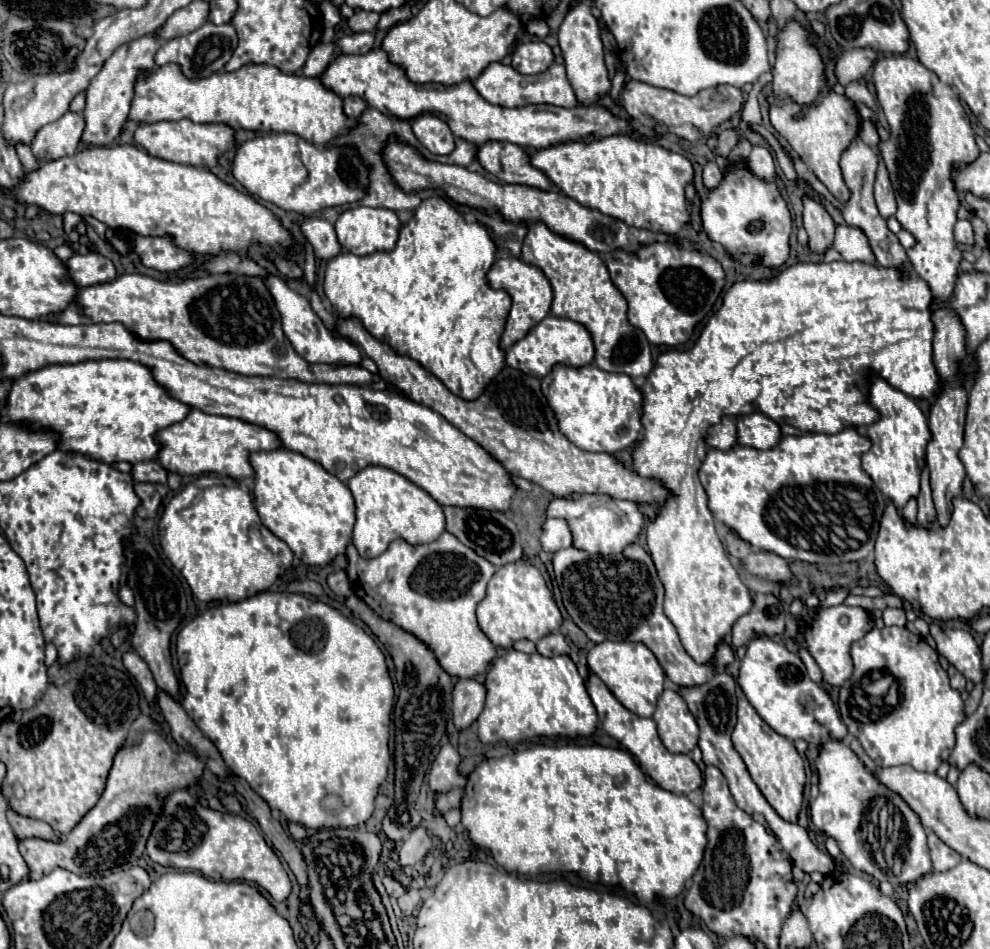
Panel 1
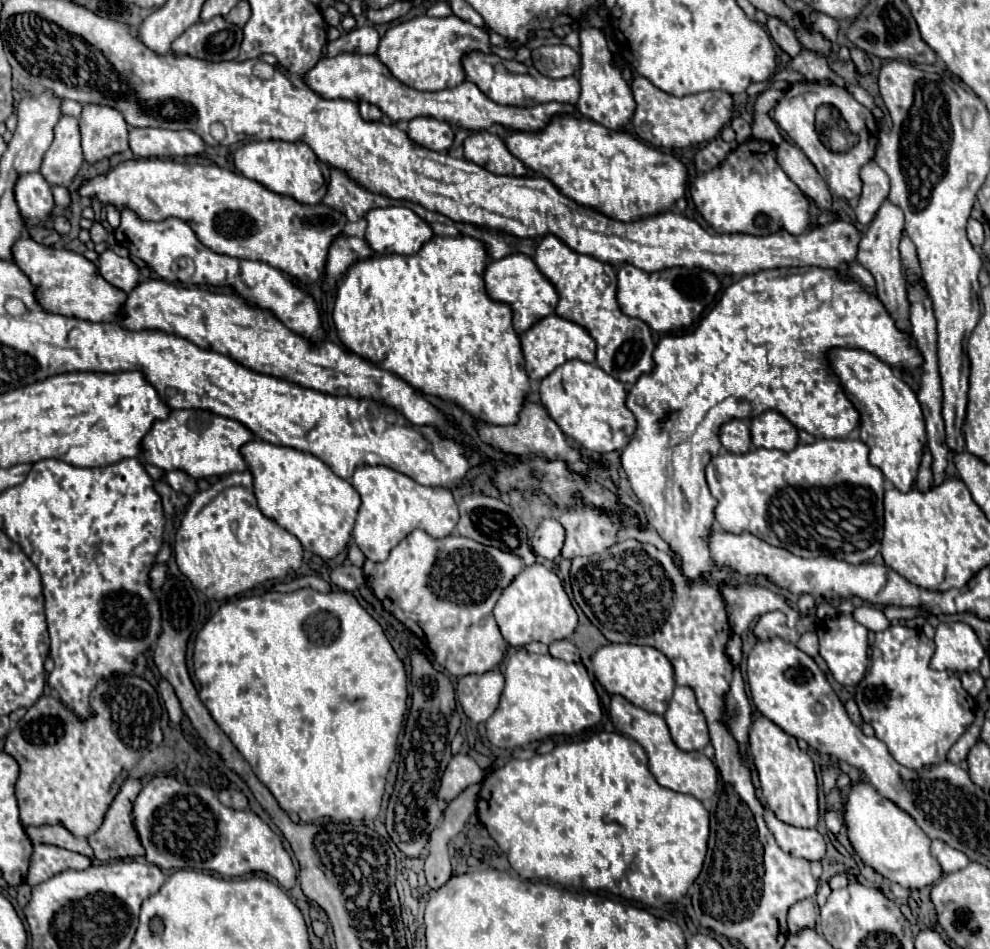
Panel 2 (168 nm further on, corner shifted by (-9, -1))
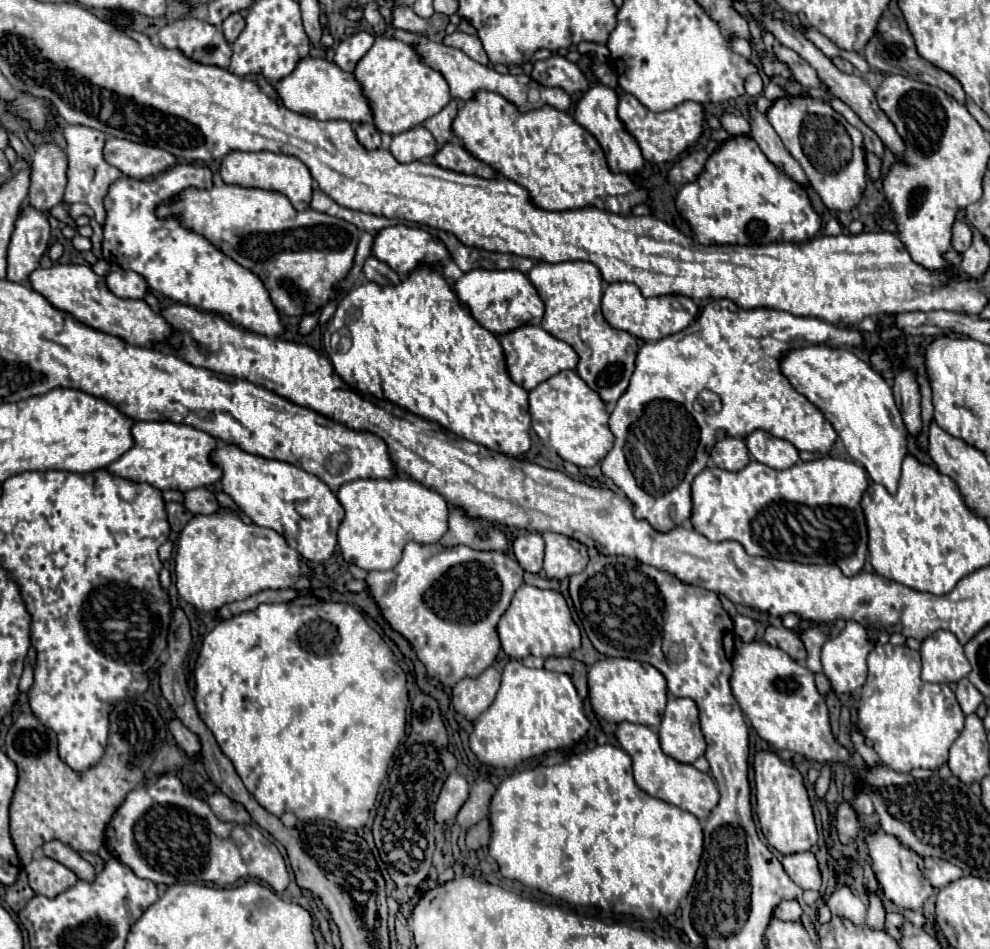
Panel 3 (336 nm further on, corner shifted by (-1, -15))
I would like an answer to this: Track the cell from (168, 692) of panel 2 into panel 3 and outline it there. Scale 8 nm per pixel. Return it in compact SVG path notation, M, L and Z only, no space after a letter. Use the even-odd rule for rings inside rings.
M171 719L171 721L169 721L169 731L171 731L171 735L175 737L177 745L179 745L185 753L189 753L189 755L197 755L197 753L199 753L201 745L199 745L197 735L193 735L187 727L183 727L183 723L181 723L179 719Z

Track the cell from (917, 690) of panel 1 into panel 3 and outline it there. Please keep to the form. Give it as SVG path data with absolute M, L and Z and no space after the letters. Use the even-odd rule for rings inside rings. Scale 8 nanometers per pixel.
M877 645L867 657L867 665L869 675L861 689L857 727L865 739L873 741L883 765L897 773L911 773L913 769L939 769L947 763L949 747L965 723L955 693L947 685L921 681L921 655L909 647Z

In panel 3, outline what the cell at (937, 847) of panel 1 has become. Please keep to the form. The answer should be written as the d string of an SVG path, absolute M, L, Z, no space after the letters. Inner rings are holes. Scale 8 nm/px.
M925 857L925 875L933 887L941 889L941 887L949 885L951 881L957 881L963 875L963 871L945 859Z

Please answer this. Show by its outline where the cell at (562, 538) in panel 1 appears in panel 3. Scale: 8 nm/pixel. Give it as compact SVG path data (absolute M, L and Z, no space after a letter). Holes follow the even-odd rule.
M525 533L525 535L517 537L513 541L513 553L525 571L531 571L531 573L543 571L545 543L539 533Z

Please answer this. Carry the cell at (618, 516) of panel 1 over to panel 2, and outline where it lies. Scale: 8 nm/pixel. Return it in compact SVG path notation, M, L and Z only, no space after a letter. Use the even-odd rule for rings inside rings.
M595 507L567 509L559 515L559 523L565 529L563 559L603 553L617 543L617 531L621 529L619 521L613 521Z

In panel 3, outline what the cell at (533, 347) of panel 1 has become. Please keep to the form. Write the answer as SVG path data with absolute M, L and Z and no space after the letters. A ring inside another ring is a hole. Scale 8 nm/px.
M523 325L511 333L501 335L499 341L505 351L507 371L509 371L511 379L517 385L525 387L527 391L535 389L539 383L547 381L549 377L553 377L559 371L577 369L577 363L579 363L579 355L575 353L575 349L569 343L553 337L551 333L547 333L545 329L541 329L537 325Z

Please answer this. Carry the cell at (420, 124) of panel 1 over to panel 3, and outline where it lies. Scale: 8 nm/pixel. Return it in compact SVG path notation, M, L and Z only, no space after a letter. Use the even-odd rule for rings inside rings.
M417 125L409 131L395 135L389 151L399 163L411 163L419 159L429 161L439 149L437 149L435 137L423 125Z

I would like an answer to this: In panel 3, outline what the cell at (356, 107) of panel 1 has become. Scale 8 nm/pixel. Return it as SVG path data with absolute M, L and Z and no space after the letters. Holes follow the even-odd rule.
M361 123L355 129L355 133L357 133L357 139L359 139L359 143L363 147L367 147L367 149L381 147L381 135L379 135L379 131L377 131L377 127L373 123Z

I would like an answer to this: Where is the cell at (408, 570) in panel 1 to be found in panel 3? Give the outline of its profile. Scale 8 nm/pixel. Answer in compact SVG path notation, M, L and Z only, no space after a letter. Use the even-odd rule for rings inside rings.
M407 543L401 561L389 571L369 571L365 579L373 601L377 603L385 621L401 633L415 649L419 661L425 665L427 675L445 687L455 687L465 677L479 677L493 665L501 643L497 637L497 621L511 603L513 593L523 583L521 565L499 551L473 551L471 547L443 547Z

